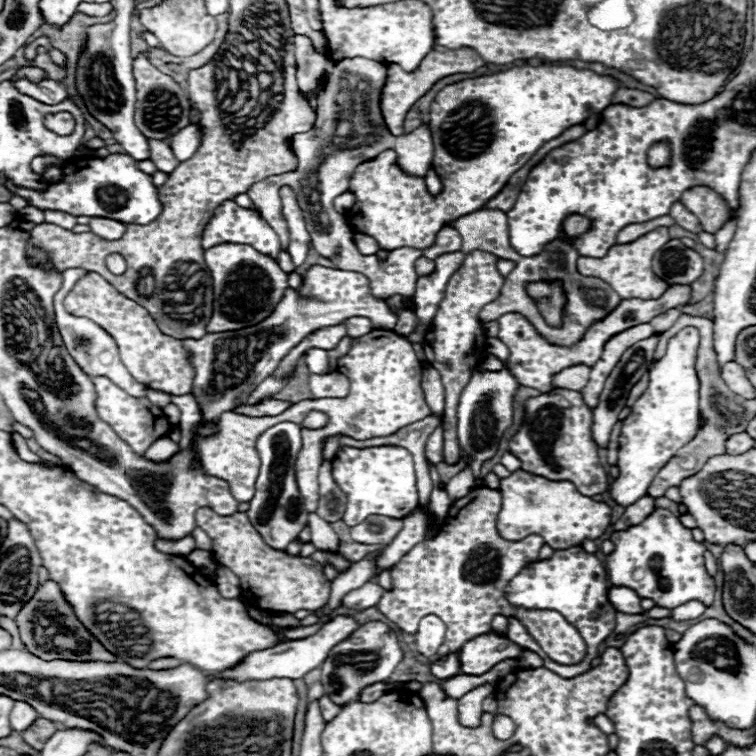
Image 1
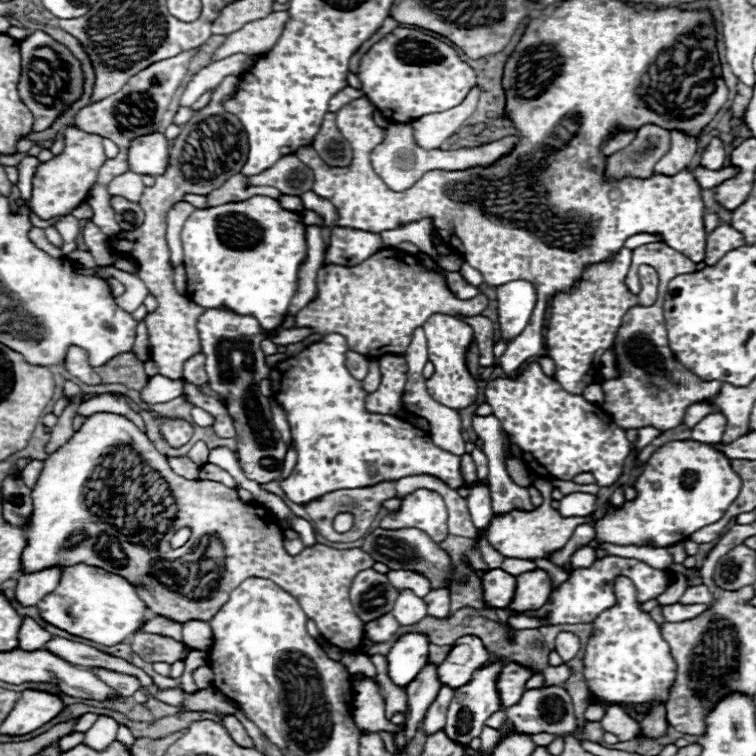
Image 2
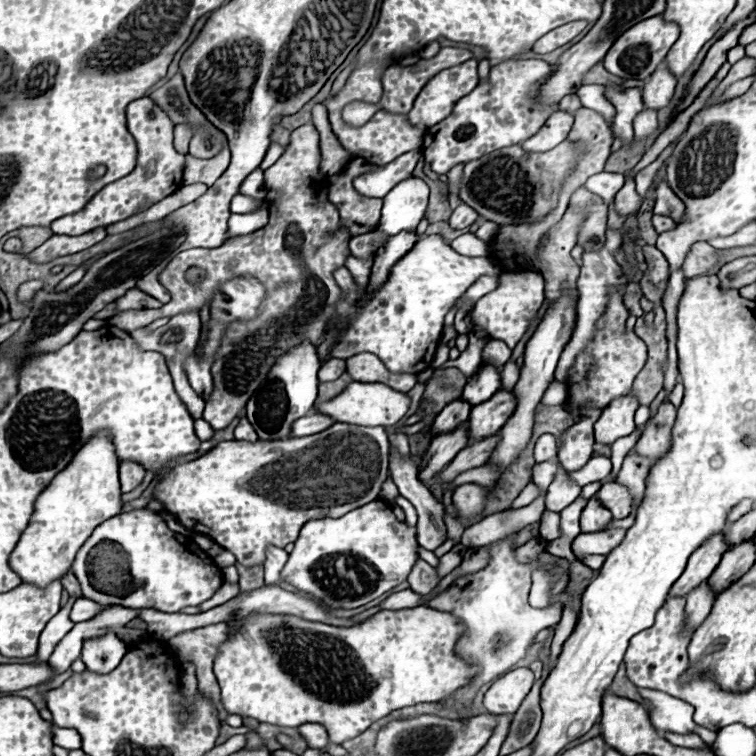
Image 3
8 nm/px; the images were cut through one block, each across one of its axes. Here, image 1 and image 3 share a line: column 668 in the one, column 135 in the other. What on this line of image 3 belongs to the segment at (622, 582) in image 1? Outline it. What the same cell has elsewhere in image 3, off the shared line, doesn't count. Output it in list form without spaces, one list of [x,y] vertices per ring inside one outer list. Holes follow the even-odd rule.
[[[150,510],[126,512],[102,522],[84,542],[72,564],[72,572],[80,580],[82,596],[102,606],[120,604],[168,613],[200,606],[222,586],[222,572],[214,566],[214,560],[204,550],[196,550],[192,540],[172,532]]]

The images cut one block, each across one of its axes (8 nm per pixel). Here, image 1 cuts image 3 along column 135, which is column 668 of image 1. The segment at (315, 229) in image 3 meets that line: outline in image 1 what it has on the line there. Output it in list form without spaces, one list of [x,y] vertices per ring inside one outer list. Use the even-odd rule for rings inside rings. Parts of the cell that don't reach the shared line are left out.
[[[668,310],[668,312],[664,312],[664,314],[660,314],[660,316],[656,316],[656,318],[652,318],[652,326],[654,326],[654,330],[658,332],[658,334],[662,334],[662,332],[666,332],[668,328],[672,328],[674,326],[674,322],[678,320],[678,316],[680,316],[682,312],[680,310]]]

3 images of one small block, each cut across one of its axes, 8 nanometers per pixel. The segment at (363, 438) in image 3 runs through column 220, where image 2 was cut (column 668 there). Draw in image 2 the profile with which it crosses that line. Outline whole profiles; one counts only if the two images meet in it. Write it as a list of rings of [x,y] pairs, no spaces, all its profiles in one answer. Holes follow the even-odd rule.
[[[674,440],[664,446],[660,446],[650,460],[646,462],[642,474],[636,478],[634,488],[638,496],[634,500],[626,500],[622,508],[608,508],[604,518],[600,518],[596,526],[596,540],[600,542],[610,542],[618,546],[658,546],[666,548],[676,542],[688,540],[688,536],[702,526],[708,526],[716,520],[722,518],[722,514],[728,510],[732,500],[738,496],[742,486],[742,480],[738,478],[736,472],[730,468],[730,460],[724,458],[716,448],[704,446],[700,442],[692,440]]]

